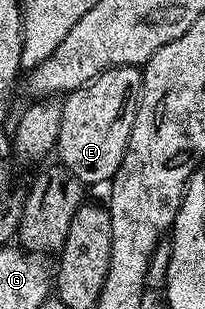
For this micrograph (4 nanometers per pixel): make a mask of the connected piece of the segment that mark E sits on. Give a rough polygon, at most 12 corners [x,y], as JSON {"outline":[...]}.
{"outline":[[110,67],[62,100],[58,162],[114,179],[142,88]]}

